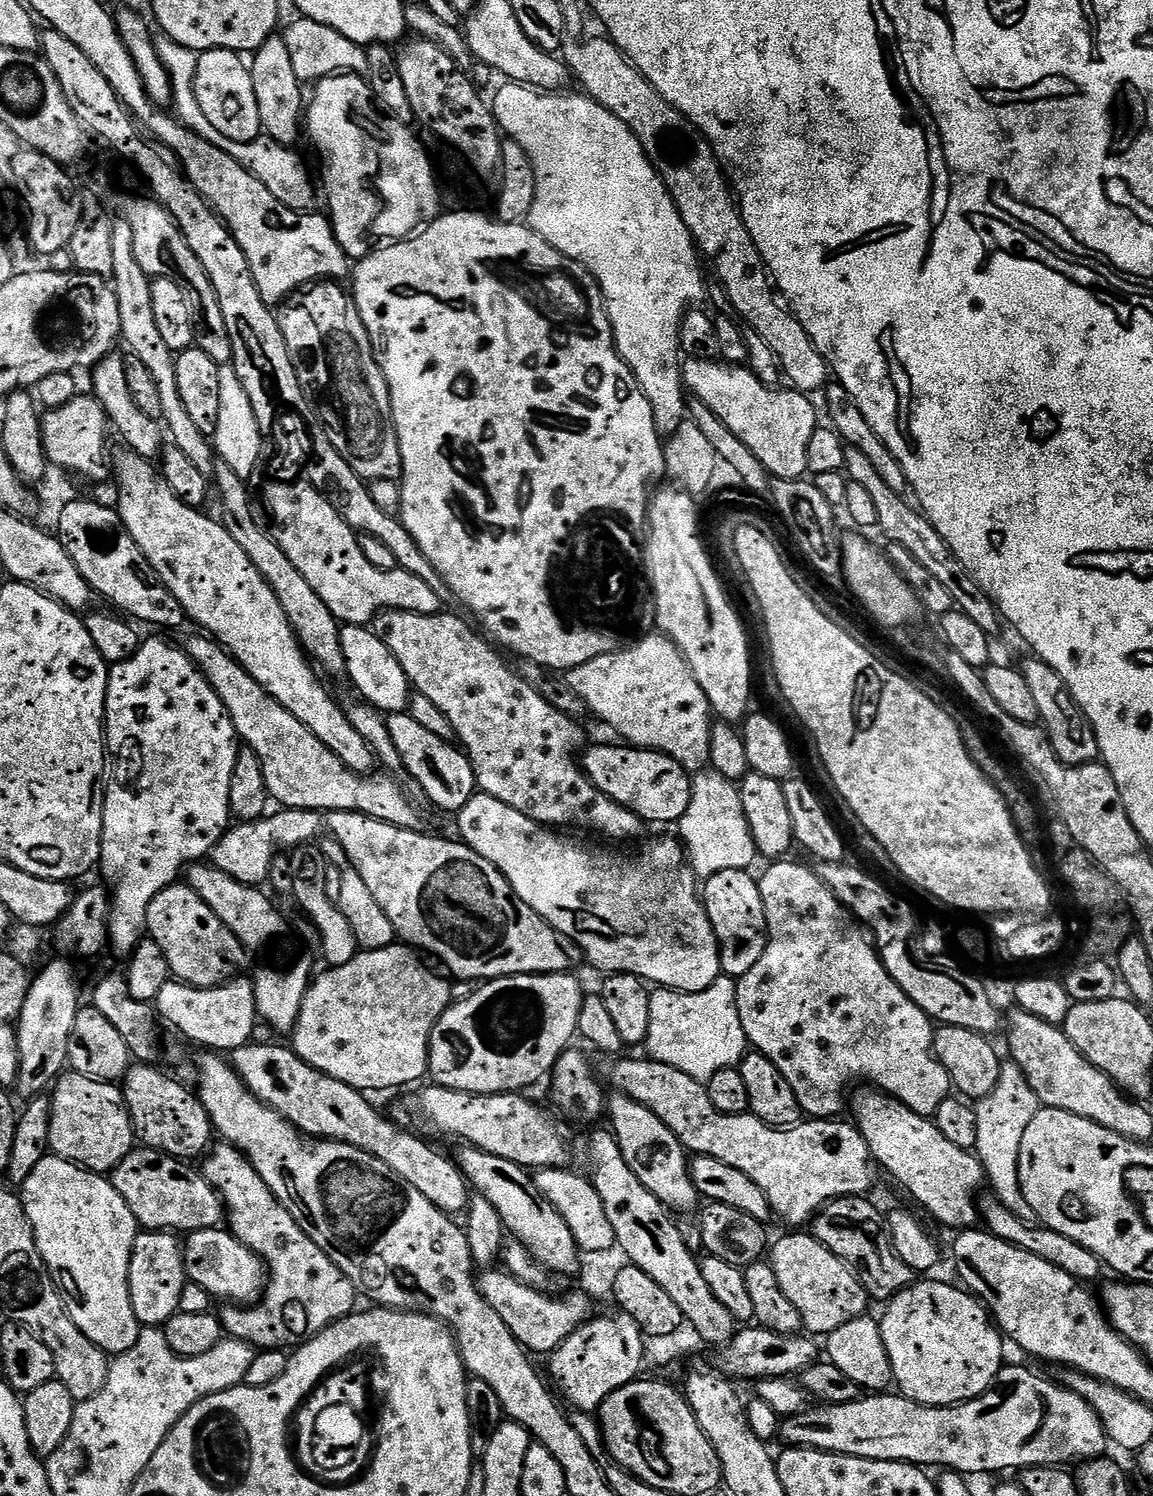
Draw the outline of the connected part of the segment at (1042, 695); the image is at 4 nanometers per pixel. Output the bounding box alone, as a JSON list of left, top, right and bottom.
[1022,658,1100,764]

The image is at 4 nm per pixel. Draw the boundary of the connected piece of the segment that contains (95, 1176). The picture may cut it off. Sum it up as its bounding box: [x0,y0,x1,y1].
[19,1154,142,1354]

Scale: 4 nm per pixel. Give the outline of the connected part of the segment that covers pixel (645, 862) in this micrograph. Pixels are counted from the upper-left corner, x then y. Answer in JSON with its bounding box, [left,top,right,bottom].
[455,791,722,992]

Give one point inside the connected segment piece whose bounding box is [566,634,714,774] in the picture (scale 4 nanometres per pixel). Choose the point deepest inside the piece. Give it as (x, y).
(647, 693)

